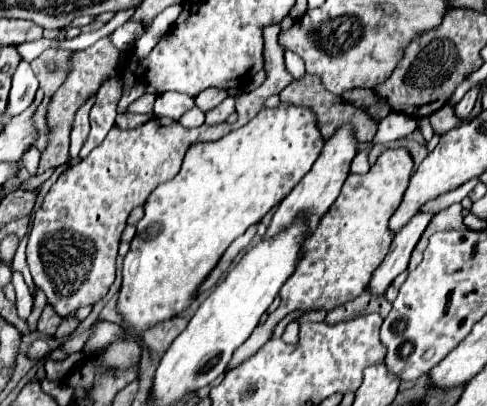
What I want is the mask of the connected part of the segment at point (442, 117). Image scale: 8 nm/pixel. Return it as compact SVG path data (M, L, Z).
M443 106L441 110L437 110L437 112L431 114L431 124L433 124L435 132L439 132L439 134L443 134L443 132L455 128L455 126L459 126L461 122L463 122L463 120L459 120L459 118L455 116L455 112L453 112L451 106Z

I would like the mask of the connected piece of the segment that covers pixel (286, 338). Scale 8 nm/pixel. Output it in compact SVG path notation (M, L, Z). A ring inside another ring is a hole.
M289 322L283 332L283 342L297 344L299 342L299 322Z

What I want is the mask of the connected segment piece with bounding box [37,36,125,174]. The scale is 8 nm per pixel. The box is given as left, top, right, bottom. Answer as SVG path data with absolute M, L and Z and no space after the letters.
M105 36L99 42L95 42L91 48L73 52L71 56L71 70L63 82L63 86L51 96L47 104L47 128L49 128L49 138L47 138L47 148L41 154L37 174L43 174L49 168L55 168L59 164L65 164L69 160L69 134L73 128L73 120L77 110L101 88L101 84L109 76L117 76L125 66L125 52L113 46L111 38Z

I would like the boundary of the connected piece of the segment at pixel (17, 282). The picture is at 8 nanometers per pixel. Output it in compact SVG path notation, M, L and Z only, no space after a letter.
M13 272L13 286L17 292L17 312L21 318L27 318L31 312L31 306L33 306L33 296L31 296L29 286L25 284L21 272Z

